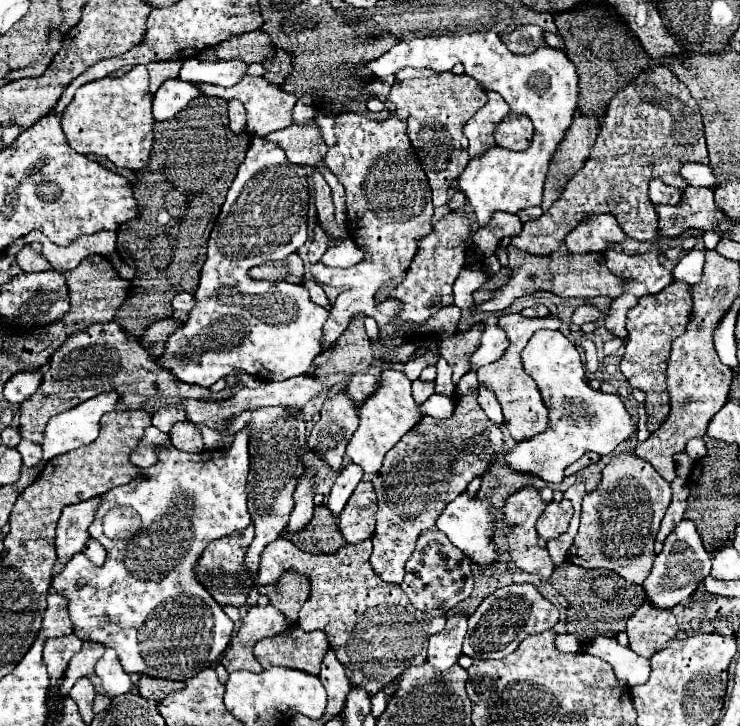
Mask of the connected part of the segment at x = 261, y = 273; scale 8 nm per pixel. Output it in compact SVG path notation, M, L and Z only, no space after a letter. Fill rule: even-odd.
M290 254L286 260L282 262L266 262L262 266L256 266L248 272L250 278L254 280L286 280L292 284L300 284L304 278L304 266L302 266L302 258L298 254Z

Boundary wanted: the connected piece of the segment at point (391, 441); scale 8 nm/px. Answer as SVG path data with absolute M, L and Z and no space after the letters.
M384 370L382 372L383 383L380 388L362 404L364 418L360 416L360 428L352 436L346 454L348 458L362 466L366 474L376 474L382 466L382 460L386 452L414 426L418 424L424 416L432 418L448 418L456 410L456 396L442 396L442 394L432 394L424 404L416 404L412 394L410 394L411 381L398 370Z

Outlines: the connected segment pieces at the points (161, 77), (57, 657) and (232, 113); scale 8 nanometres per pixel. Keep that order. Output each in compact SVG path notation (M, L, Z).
M150 62L146 68L150 72L150 90L152 94L160 88L160 84L168 78L178 76L182 62Z
M76 634L62 638L48 638L44 644L44 664L50 674L50 694L48 694L48 710L52 710L52 694L56 694L56 682L60 682L60 674L68 668L70 658L82 648L82 640Z
M230 100L228 118L230 118L230 130L234 134L242 134L246 130L246 112L244 112L244 106L240 106L238 100Z

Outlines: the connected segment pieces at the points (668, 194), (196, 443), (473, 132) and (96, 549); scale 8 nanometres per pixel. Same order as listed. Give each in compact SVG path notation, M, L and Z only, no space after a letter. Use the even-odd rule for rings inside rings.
M660 178L650 182L650 200L652 204L678 204L682 200L682 190L664 184Z
M178 422L170 430L170 440L176 448L184 452L202 452L204 442L200 430L192 422Z
M488 92L488 104L480 108L472 120L464 126L464 134L470 140L470 158L478 158L482 152L496 146L494 128L510 114L510 106L496 92Z
M90 538L86 544L84 544L84 550L82 550L96 566L102 566L104 560L106 560L106 550L104 546L100 546L100 542L96 542L94 538Z

